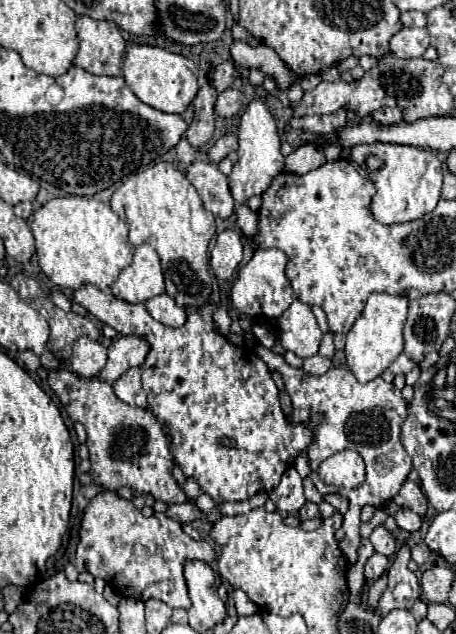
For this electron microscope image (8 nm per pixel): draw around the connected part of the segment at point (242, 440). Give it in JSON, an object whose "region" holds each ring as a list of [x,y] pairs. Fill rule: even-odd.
{"region":[[[85,285],[73,293],[73,301],[83,305],[91,315],[95,315],[101,323],[113,327],[121,335],[139,335],[149,343],[149,353],[145,363],[141,365],[143,375],[143,391],[147,393],[149,409],[157,417],[157,421],[165,427],[165,435],[171,443],[171,455],[175,465],[181,467],[187,479],[195,479],[215,503],[225,501],[245,501],[259,491],[271,491],[279,485],[279,479],[287,467],[293,465],[299,451],[311,441],[293,441],[295,427],[287,421],[287,417],[279,403],[279,389],[271,379],[269,367],[257,357],[257,371],[251,373],[243,365],[243,349],[231,345],[228,339],[215,331],[213,313],[215,305],[205,305],[193,313],[189,313],[187,323],[181,329],[165,327],[155,321],[143,303],[127,303],[115,299],[111,291],[99,291],[93,285]],[[221,437],[231,437],[237,441],[235,449],[227,449],[219,445]]]}

